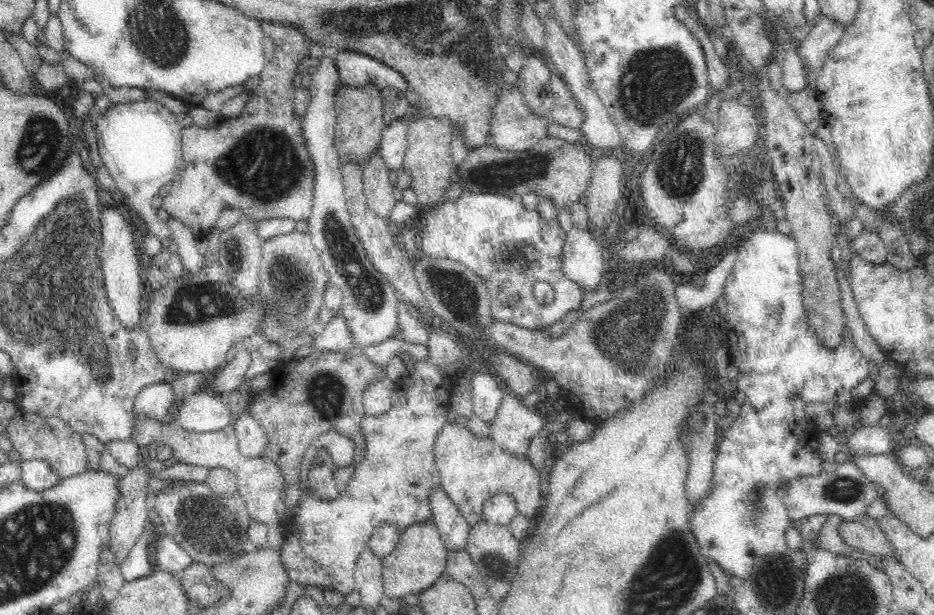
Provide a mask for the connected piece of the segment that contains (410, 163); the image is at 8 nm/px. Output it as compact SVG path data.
M424 116L413 120L408 128L407 151L402 163L410 178L410 188L417 196L419 208L437 206L445 200L445 192L448 189L450 176L453 174L451 120L442 116Z

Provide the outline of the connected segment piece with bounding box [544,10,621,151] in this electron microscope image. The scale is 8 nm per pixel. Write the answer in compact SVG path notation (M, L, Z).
M553 10L550 11L545 26L547 32L544 39L546 39L546 52L548 52L547 59L553 69L558 70L559 76L564 79L568 91L574 97L578 107L582 108L585 112L585 119L580 128L582 140L590 148L600 148L602 151L614 150L621 143L620 136L614 123L610 120L608 111L604 107L604 104L602 104L602 100L590 86L591 82L587 75L586 63L582 51L564 33L564 29L556 23Z

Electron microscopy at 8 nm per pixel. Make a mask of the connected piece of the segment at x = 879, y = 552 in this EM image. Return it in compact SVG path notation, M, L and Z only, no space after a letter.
M866 516L856 520L842 520L838 534L846 544L862 550L868 556L896 557L892 545L888 543L888 535L884 535L876 519Z

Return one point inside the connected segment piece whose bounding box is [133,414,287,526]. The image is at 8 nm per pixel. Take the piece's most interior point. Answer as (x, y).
(261, 482)

